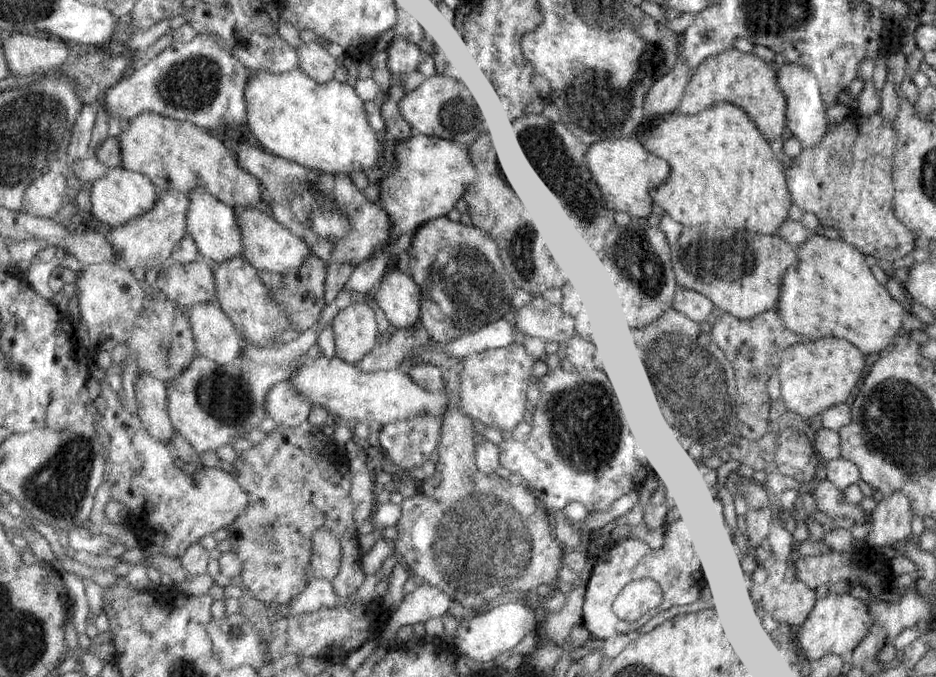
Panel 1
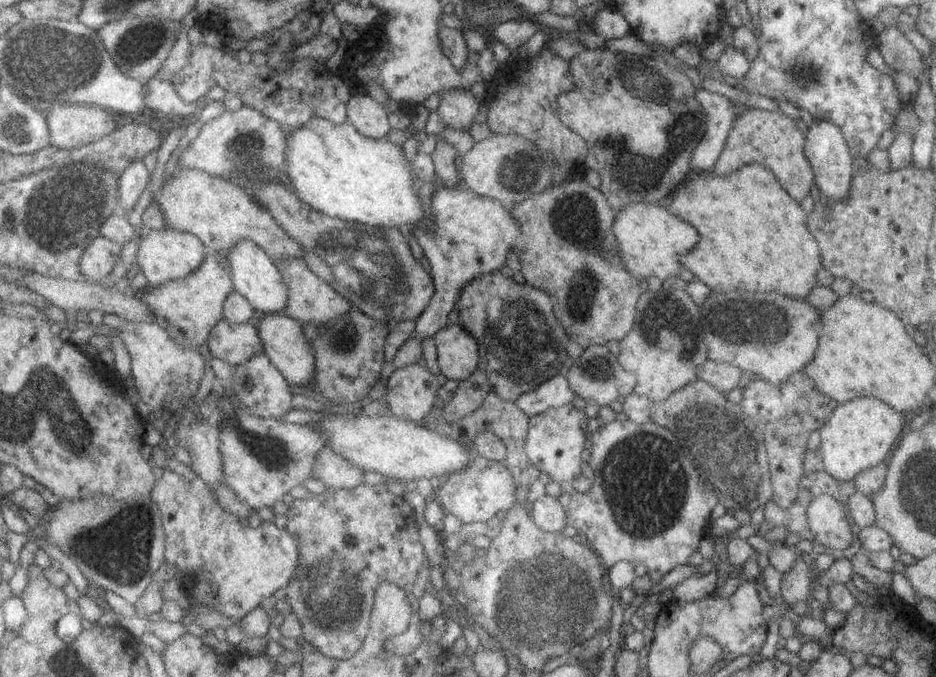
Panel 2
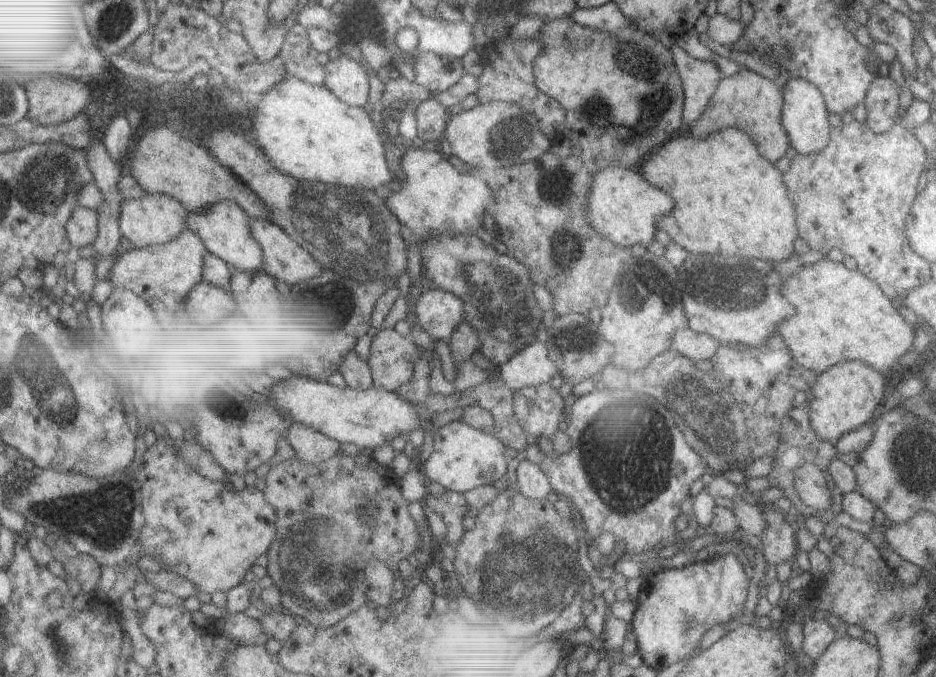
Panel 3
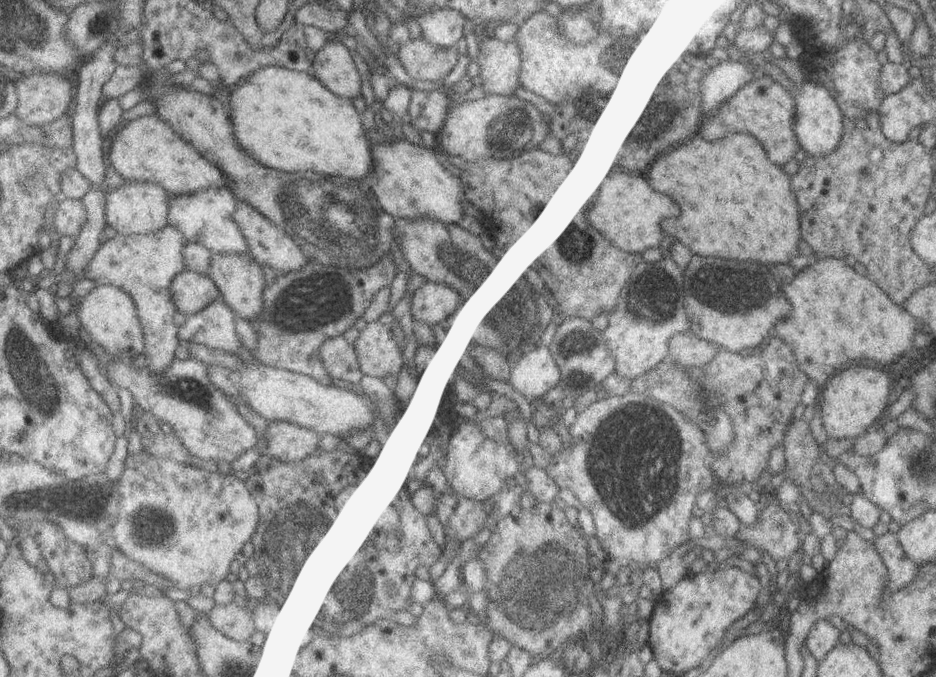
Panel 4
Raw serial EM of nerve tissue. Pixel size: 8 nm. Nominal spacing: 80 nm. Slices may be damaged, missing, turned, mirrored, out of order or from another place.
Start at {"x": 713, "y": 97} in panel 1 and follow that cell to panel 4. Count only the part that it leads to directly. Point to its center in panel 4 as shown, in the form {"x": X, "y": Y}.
{"x": 761, "y": 108}

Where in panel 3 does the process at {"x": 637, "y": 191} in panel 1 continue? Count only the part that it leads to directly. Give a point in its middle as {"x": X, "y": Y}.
{"x": 622, "y": 207}

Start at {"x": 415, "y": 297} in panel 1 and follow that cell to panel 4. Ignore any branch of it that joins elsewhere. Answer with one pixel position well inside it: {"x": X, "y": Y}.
{"x": 433, "y": 303}

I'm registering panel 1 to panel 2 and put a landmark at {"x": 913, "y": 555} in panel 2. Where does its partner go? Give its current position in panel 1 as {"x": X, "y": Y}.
{"x": 878, "y": 488}

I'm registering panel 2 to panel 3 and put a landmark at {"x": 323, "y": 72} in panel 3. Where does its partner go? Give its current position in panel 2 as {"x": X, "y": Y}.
{"x": 341, "y": 104}

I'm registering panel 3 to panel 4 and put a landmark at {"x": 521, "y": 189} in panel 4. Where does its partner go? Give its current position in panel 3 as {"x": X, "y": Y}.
{"x": 531, "y": 196}

